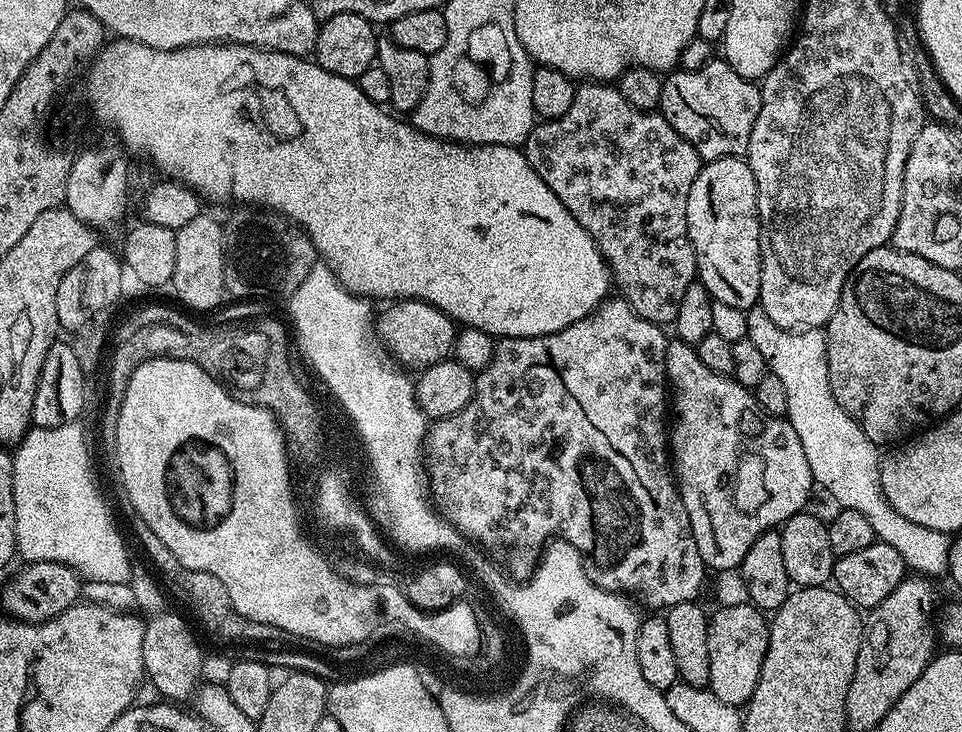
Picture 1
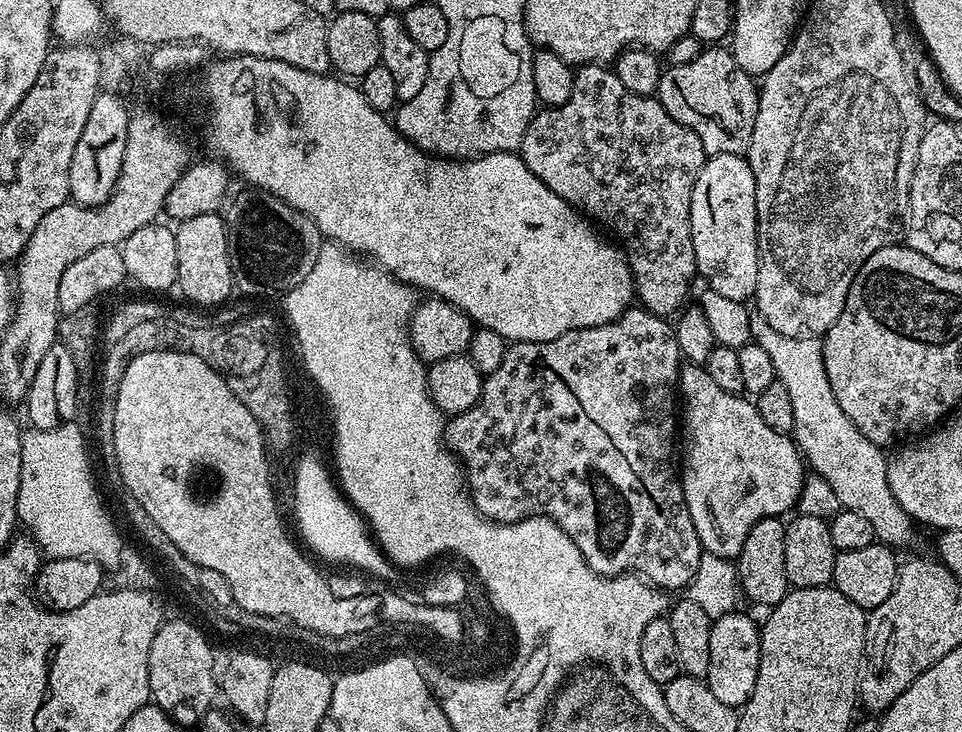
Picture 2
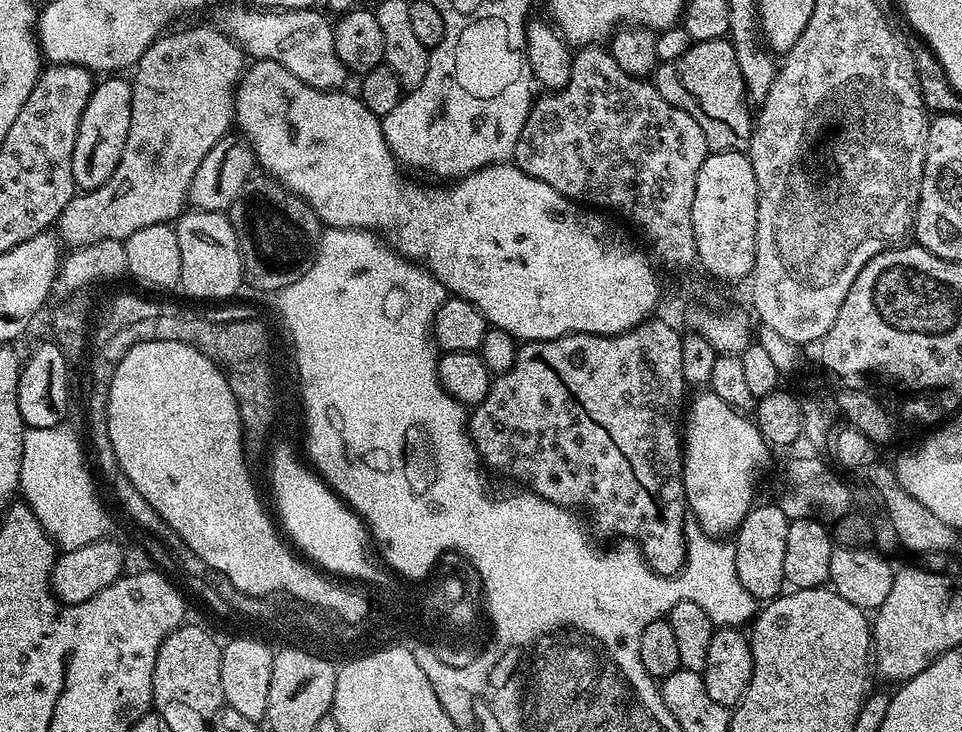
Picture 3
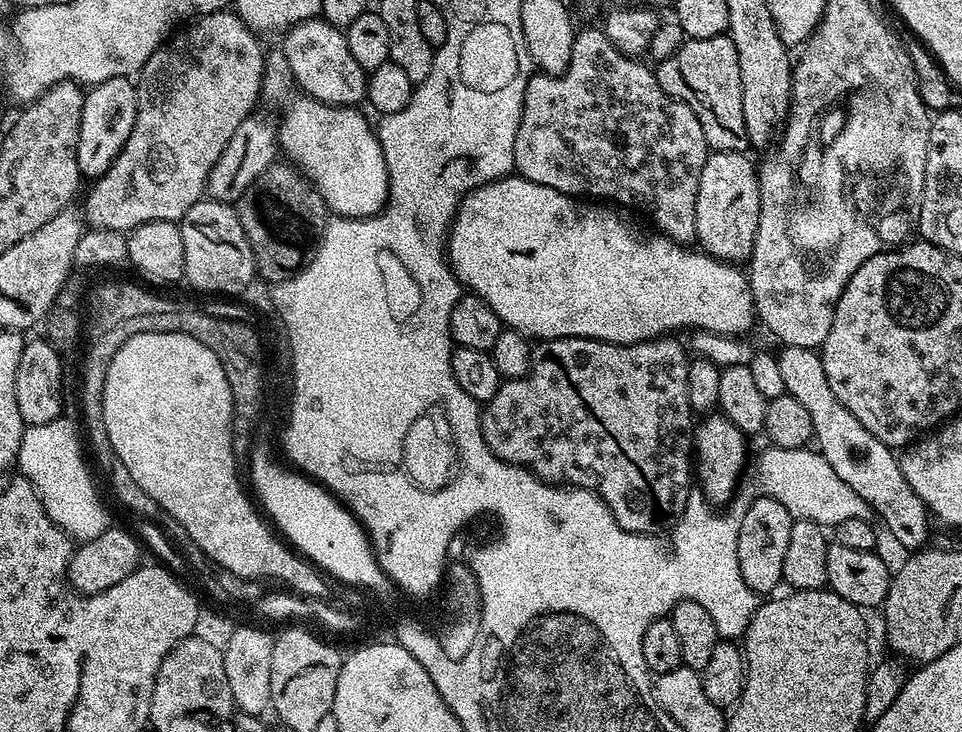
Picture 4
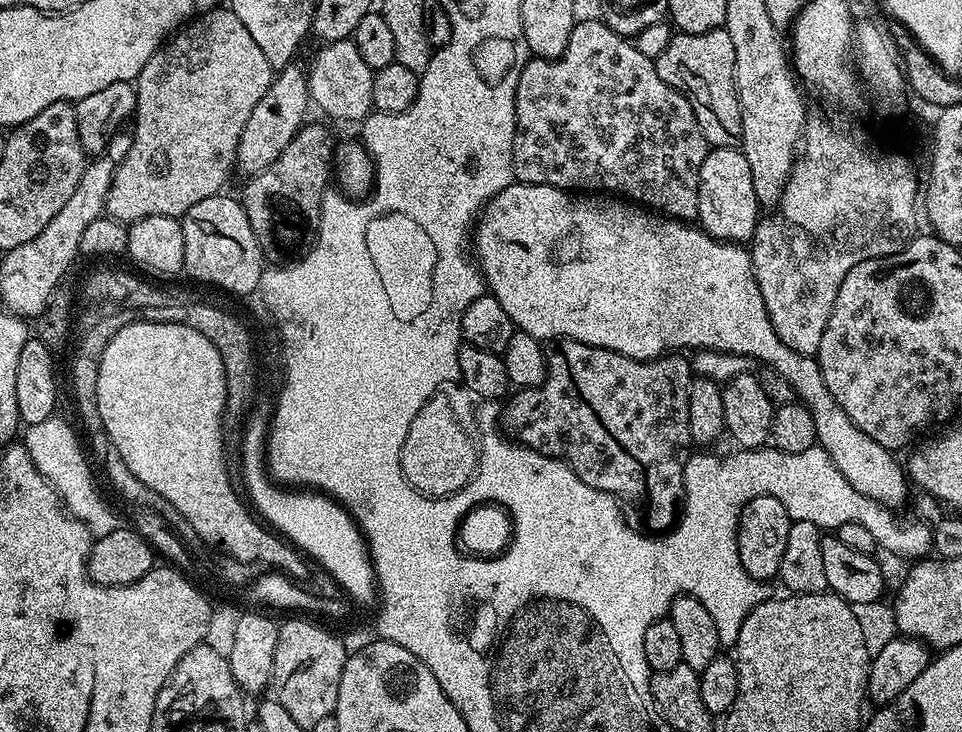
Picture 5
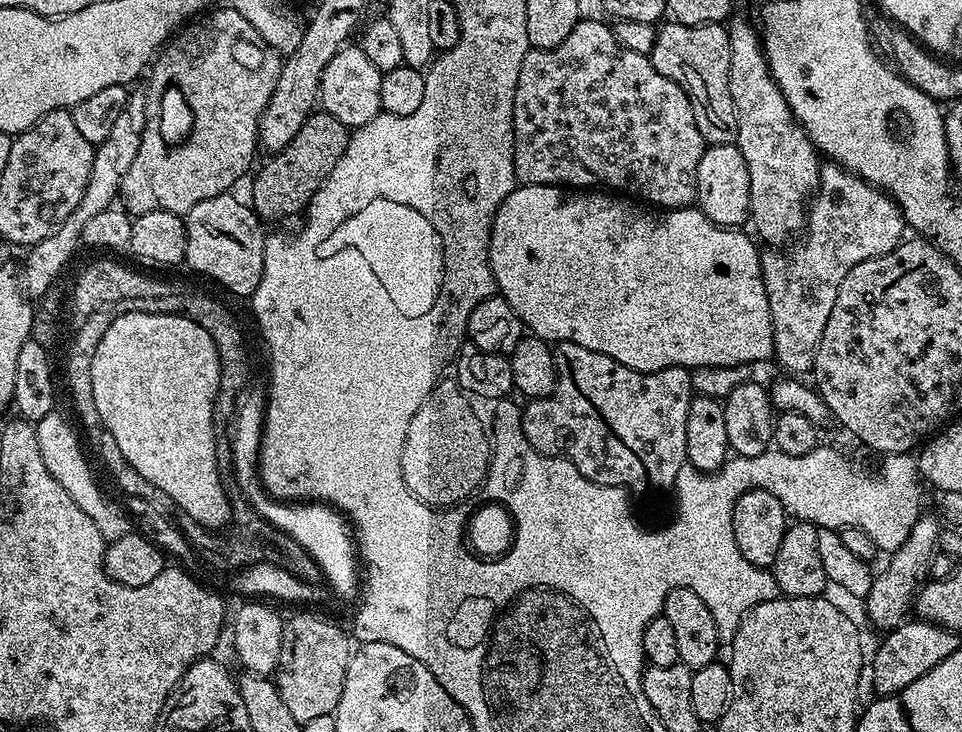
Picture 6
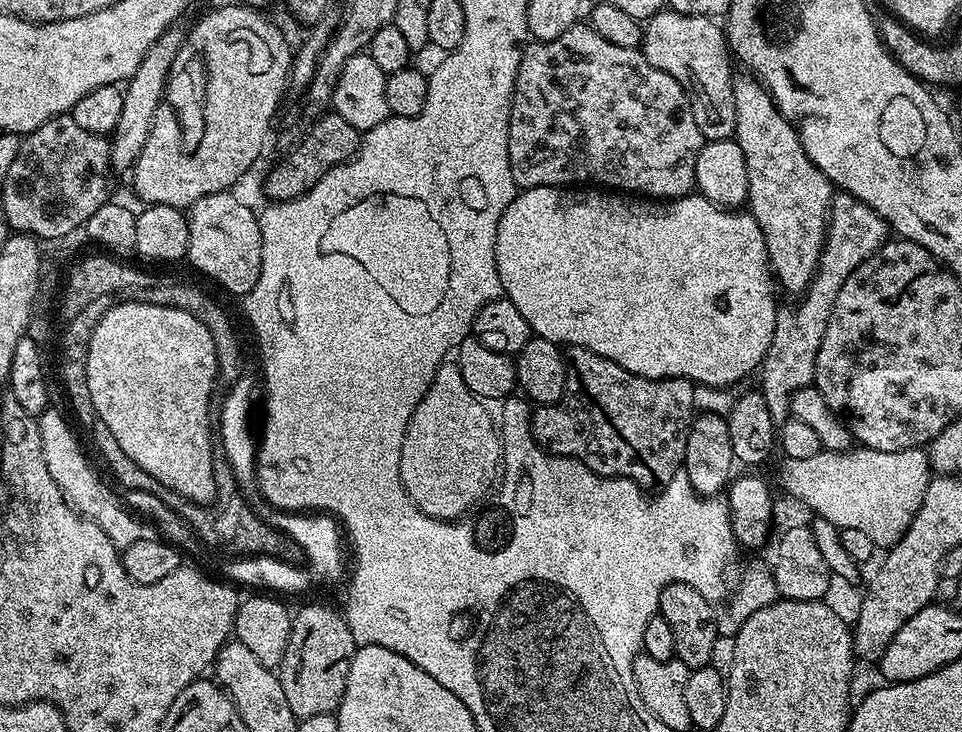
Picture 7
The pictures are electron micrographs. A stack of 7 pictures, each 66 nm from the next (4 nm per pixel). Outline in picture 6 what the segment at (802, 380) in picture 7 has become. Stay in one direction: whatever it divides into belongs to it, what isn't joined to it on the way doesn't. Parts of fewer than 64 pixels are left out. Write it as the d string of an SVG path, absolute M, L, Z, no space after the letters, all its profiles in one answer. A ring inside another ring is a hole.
M864 182L855 183L849 186L848 193L844 196L848 204L813 203L809 207L806 213L806 231L803 233L804 244L798 245L797 248L789 247L788 256L783 256L780 253L783 251L780 250L768 250L760 257L766 298L770 302L774 334L772 350L775 359L780 359L781 366L792 371L789 373L804 374L800 372L807 373L811 369L818 346L822 342L822 330L826 330L830 310L834 310L834 298L838 298L838 286L842 286L842 278L846 278L846 274L850 274L850 270L854 270L858 262L866 262L870 258L886 254L897 248L905 239L904 213L896 205L896 201L875 186Z

